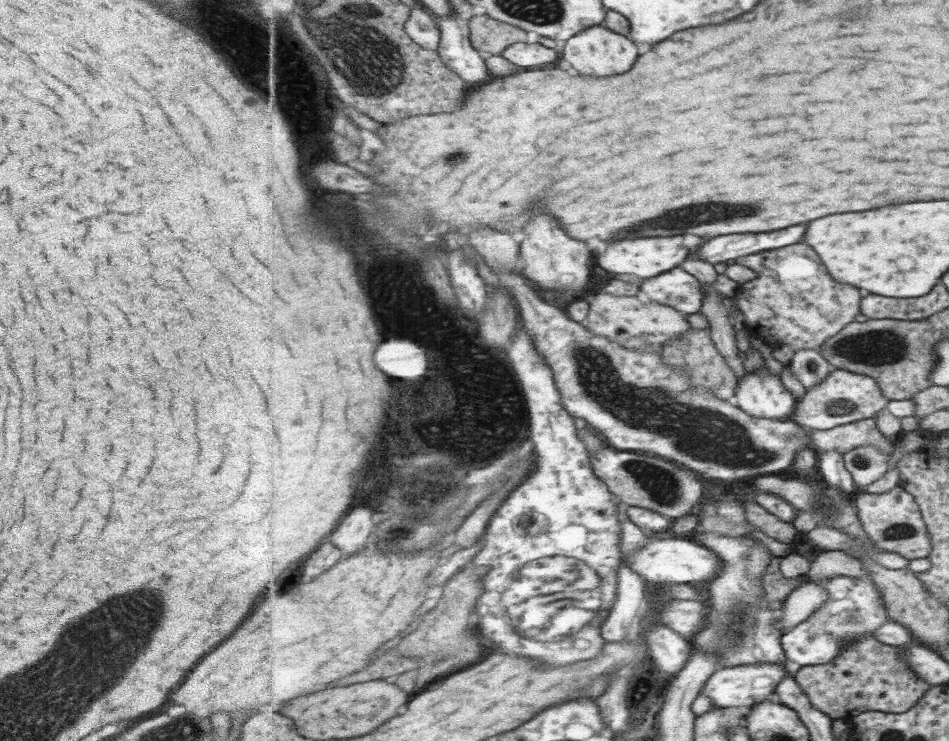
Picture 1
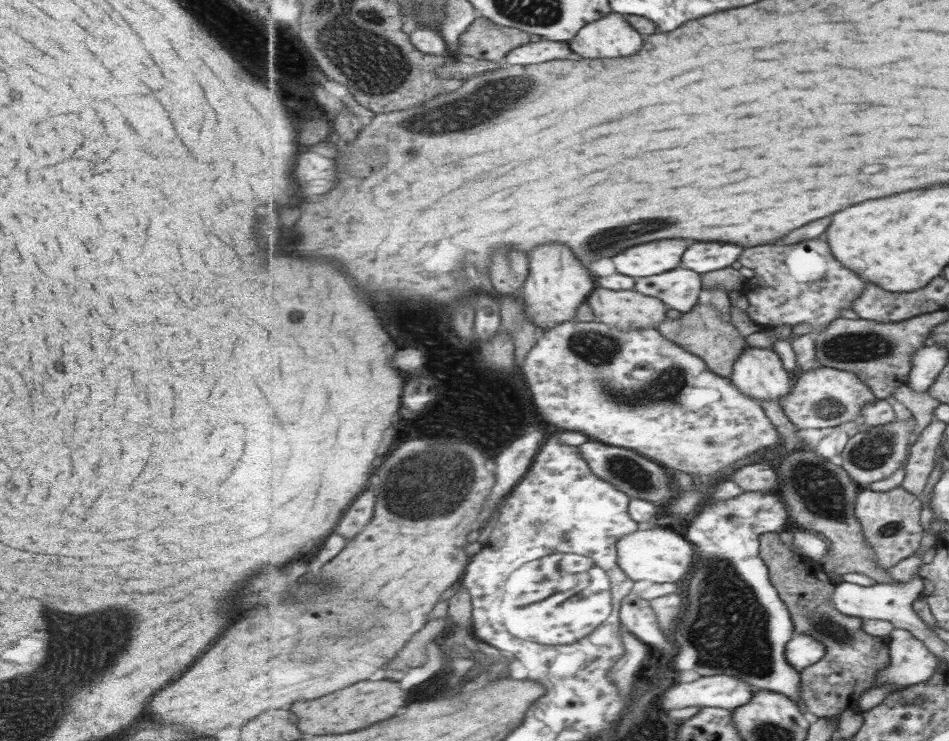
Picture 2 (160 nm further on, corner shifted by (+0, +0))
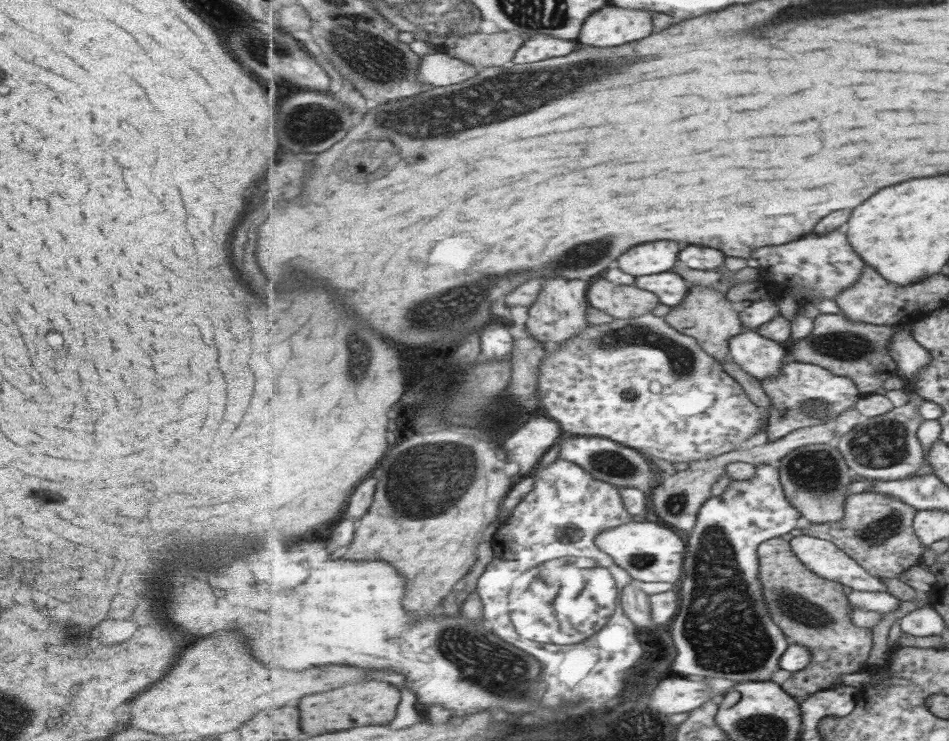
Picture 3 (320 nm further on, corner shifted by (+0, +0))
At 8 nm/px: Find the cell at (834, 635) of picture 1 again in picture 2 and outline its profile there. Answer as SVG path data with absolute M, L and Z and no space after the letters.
M795 633L786 650L786 659L799 670L817 664L826 656L826 646L809 634Z

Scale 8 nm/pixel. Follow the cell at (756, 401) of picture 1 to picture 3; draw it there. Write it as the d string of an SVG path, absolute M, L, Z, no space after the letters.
M744 329L737 337L730 342L732 361L743 367L749 374L763 382L766 378L777 377L786 365L786 359L790 353L787 347L779 341L771 340L763 336L758 329Z

